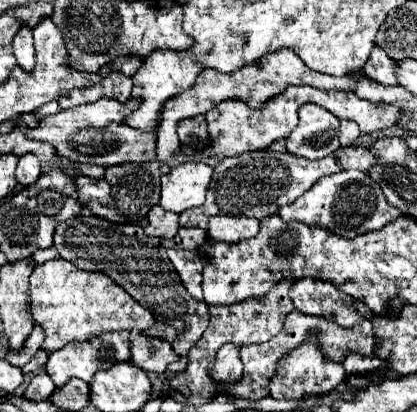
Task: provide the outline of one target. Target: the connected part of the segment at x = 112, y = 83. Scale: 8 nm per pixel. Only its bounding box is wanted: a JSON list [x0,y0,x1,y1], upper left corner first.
[58,71,132,109]

